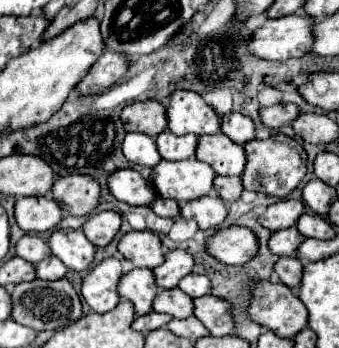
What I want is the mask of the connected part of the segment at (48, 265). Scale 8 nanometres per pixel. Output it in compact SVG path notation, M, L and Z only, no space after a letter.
M52 255L52 257L48 257L48 259L44 259L42 263L36 265L36 273L38 273L40 279L58 281L58 279L62 279L68 273L68 269L66 269L66 265L58 257Z

